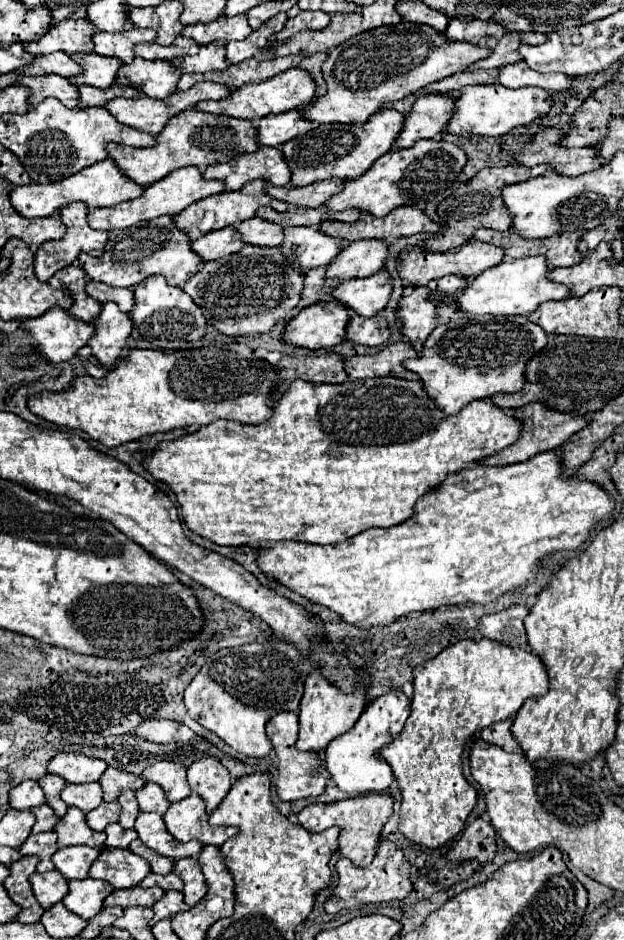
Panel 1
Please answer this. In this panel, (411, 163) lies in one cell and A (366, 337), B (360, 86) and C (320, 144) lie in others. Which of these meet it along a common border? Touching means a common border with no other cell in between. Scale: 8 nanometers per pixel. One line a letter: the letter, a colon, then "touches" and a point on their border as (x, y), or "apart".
A: apart
B: apart
C: touches (371, 165)

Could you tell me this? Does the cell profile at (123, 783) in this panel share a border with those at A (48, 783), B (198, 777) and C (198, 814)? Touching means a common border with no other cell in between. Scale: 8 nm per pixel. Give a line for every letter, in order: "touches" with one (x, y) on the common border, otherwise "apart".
A: apart
B: apart
C: apart

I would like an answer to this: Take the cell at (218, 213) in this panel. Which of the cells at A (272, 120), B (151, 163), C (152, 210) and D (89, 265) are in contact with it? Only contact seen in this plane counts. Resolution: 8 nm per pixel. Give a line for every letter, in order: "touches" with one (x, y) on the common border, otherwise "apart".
A: apart
B: apart
C: touches (199, 200)
D: touches (181, 229)

